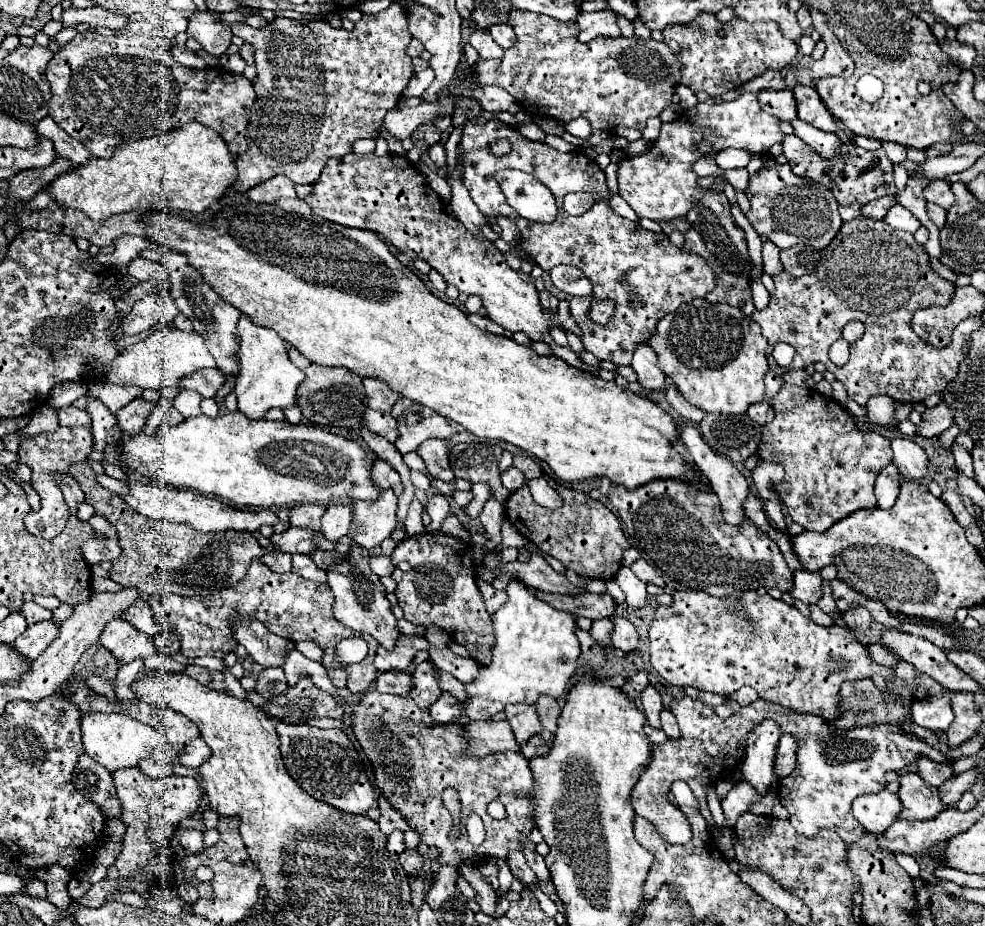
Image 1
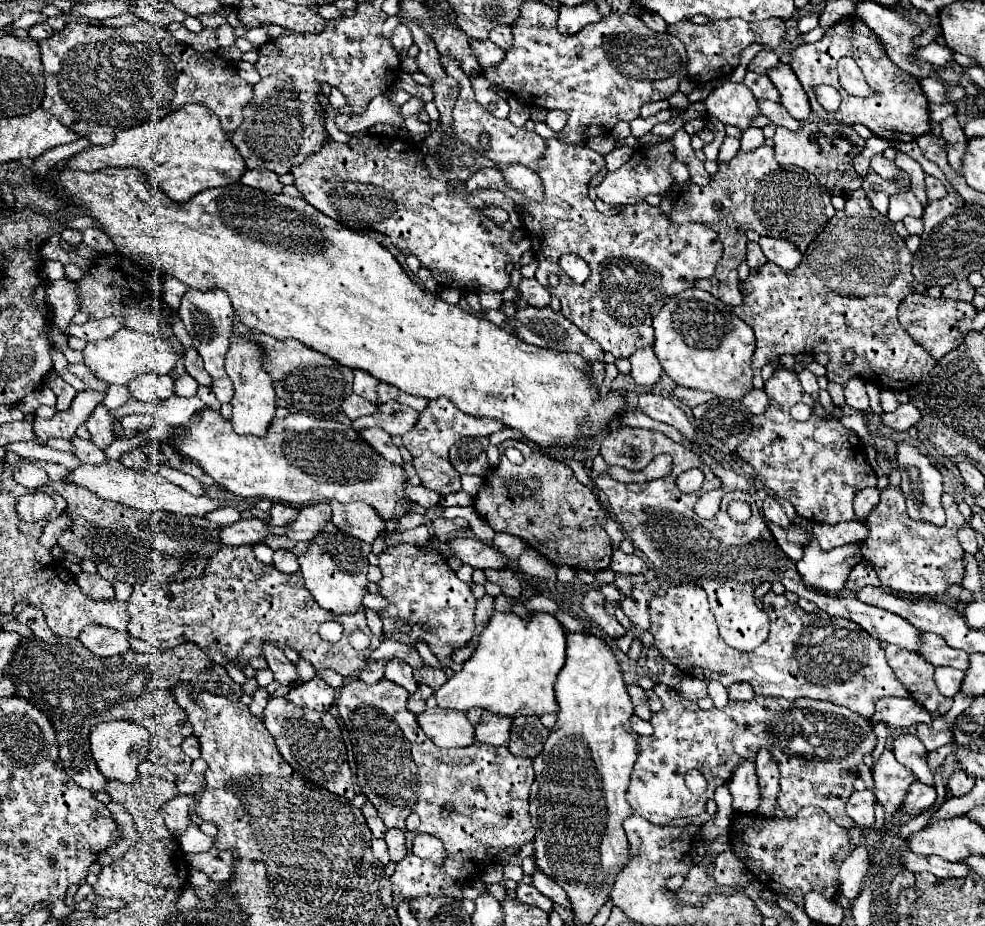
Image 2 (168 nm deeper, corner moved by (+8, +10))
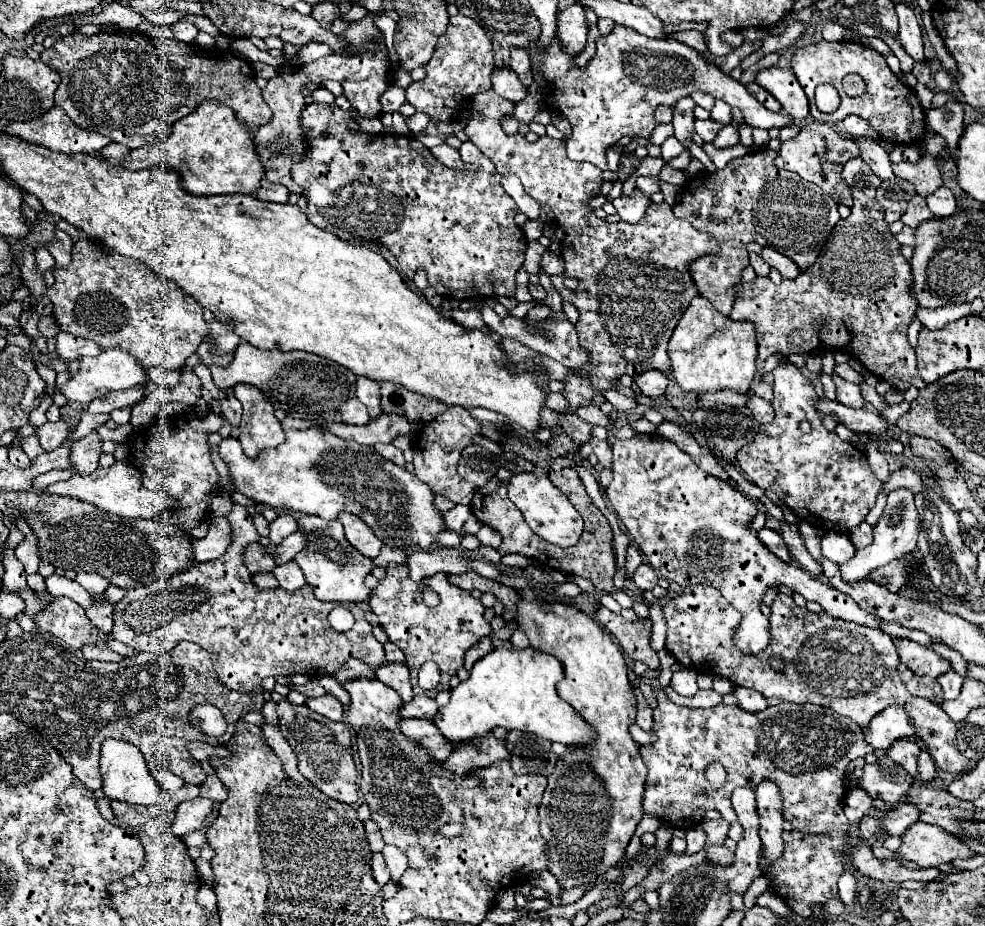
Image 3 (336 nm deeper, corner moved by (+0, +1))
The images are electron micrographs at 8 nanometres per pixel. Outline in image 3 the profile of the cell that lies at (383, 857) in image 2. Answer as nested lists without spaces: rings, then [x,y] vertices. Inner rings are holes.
[[[375,852],[375,854],[373,854],[371,866],[373,866],[373,876],[375,876],[375,880],[377,880],[381,886],[385,886],[385,884],[391,880],[391,874],[389,874],[389,870],[387,870],[387,864],[385,864],[385,858],[383,858],[381,852]]]

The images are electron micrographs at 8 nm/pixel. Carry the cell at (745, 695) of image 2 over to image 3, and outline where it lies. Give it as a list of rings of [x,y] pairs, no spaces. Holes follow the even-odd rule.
[[[735,688],[735,698],[737,698],[737,706],[747,710],[747,712],[761,712],[763,708],[767,708],[765,698],[749,688]]]

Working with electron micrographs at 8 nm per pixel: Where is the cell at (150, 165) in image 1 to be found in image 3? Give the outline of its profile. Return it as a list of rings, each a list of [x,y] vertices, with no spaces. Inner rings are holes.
[[[203,102],[189,116],[175,122],[173,132],[165,138],[157,138],[153,144],[145,144],[131,150],[121,162],[125,170],[147,170],[147,168],[171,168],[179,174],[181,188],[193,196],[211,194],[255,194],[263,166],[253,150],[251,132],[237,122],[235,112],[219,102]]]

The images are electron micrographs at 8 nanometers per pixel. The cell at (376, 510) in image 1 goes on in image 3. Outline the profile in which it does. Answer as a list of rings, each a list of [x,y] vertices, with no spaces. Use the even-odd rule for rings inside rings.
[[[341,512],[339,522],[345,526],[345,538],[349,540],[349,544],[353,548],[357,548],[361,554],[371,556],[371,558],[379,556],[383,542],[379,542],[379,538],[373,534],[373,530],[359,516]]]

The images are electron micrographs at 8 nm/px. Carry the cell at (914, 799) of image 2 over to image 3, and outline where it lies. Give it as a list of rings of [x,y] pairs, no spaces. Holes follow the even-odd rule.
[[[903,802],[903,804],[897,804],[895,808],[891,808],[887,812],[887,818],[881,822],[881,826],[891,834],[891,836],[901,836],[907,832],[907,828],[915,822],[919,822],[919,808],[911,802]]]

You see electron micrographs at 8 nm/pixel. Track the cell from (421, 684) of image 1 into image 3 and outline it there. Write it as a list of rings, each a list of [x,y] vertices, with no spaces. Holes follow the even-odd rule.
[[[383,664],[375,670],[375,674],[383,684],[387,684],[395,692],[399,692],[405,702],[413,700],[415,694],[413,694],[413,688],[409,682],[409,670],[405,664],[387,664],[387,666]]]

